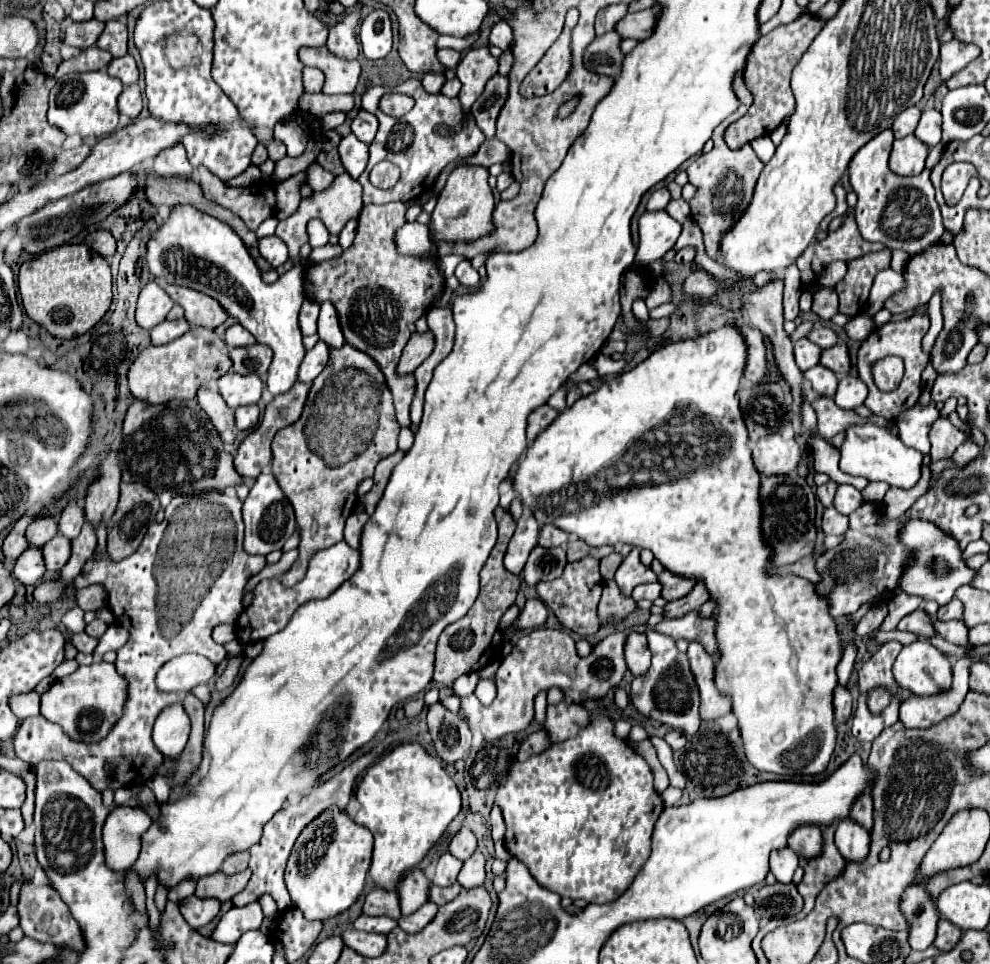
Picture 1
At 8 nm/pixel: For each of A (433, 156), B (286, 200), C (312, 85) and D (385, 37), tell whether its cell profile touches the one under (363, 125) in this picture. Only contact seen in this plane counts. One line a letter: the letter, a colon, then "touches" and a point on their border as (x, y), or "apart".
A: touches (377, 121)
B: apart
C: apart
D: apart

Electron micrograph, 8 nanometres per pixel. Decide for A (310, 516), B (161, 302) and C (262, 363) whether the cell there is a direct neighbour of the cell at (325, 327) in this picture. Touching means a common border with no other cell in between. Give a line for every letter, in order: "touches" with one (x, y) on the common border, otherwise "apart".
A: touches (337, 346)
B: apart
C: apart

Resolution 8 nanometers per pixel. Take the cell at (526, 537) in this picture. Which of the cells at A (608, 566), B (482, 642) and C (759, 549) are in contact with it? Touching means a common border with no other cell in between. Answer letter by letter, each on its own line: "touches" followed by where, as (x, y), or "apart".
A: apart
B: touches (505, 552)
C: touches (533, 517)

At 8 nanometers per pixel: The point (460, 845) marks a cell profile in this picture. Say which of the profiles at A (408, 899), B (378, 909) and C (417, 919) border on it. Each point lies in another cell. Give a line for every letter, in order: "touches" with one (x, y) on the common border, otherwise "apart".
A: apart
B: apart
C: apart

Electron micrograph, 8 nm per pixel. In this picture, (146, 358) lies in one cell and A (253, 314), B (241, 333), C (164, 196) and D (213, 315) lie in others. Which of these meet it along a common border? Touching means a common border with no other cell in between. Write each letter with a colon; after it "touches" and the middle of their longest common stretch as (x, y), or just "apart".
A: apart
B: touches (225, 341)
C: apart
D: touches (202, 326)

